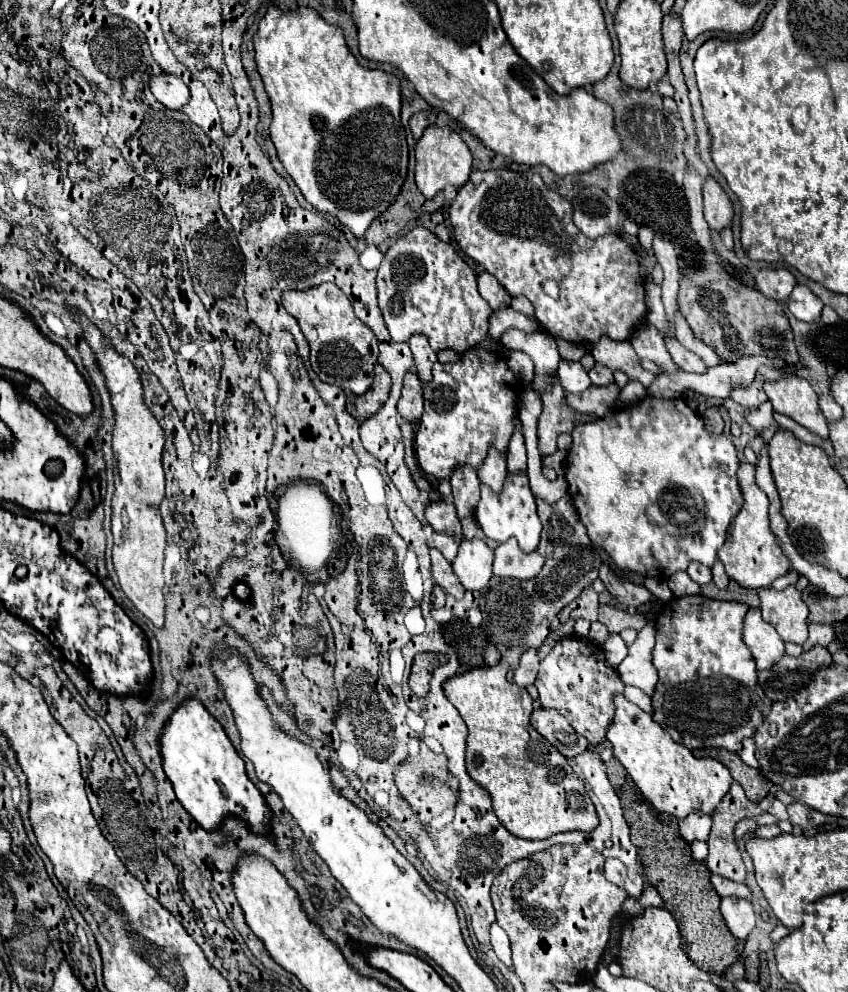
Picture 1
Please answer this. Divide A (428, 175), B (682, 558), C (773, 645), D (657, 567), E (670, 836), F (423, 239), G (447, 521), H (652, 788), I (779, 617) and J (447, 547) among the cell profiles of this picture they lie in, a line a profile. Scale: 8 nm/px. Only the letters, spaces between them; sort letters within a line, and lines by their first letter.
A
B D
C
E
F
G
H
I
J

